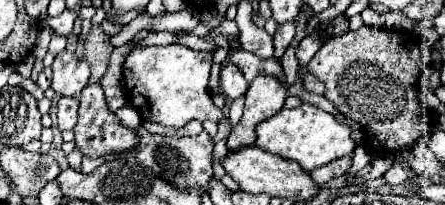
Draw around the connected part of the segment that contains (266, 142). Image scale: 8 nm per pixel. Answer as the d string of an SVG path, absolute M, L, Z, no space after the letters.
M302 103L296 109L280 109L274 117L262 121L256 125L256 145L260 145L264 151L280 155L284 159L292 159L300 163L306 171L312 171L316 167L322 167L334 159L342 159L354 153L356 143L352 139L352 129L348 125L338 123L330 113L310 105Z

